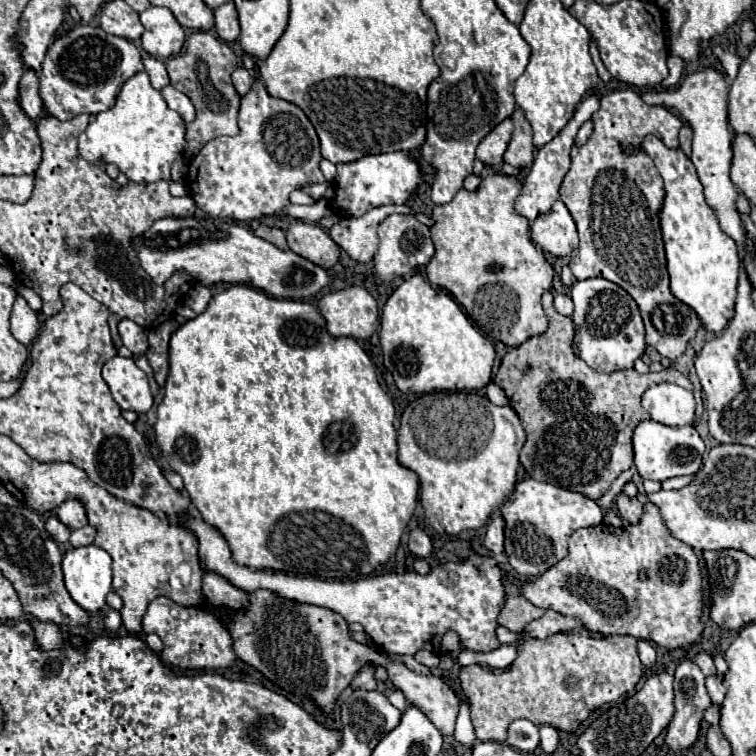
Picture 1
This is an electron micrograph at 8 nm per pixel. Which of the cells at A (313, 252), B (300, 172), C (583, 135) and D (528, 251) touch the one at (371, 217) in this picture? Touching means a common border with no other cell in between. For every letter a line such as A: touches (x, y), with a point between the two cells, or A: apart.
A: touches (335, 241)
B: apart
C: apart
D: touches (433, 222)

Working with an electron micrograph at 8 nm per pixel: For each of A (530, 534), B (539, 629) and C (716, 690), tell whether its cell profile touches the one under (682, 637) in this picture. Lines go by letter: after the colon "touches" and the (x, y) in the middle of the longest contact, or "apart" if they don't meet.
A: touches (565, 555)
B: touches (566, 616)
C: apart

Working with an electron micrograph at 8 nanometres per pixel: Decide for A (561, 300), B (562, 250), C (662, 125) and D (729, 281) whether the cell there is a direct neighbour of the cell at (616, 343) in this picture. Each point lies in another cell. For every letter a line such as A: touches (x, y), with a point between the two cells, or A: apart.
A: touches (573, 303)
B: apart
C: touches (631, 298)
D: apart

